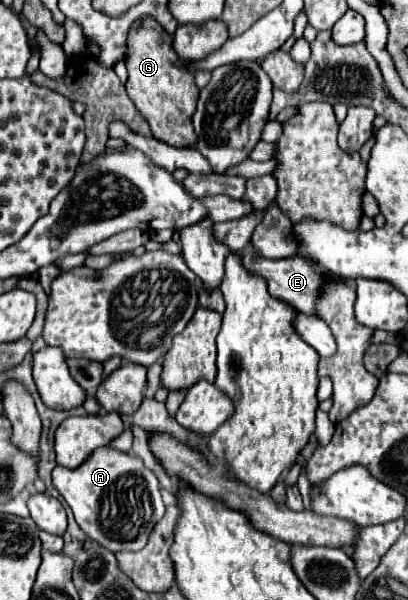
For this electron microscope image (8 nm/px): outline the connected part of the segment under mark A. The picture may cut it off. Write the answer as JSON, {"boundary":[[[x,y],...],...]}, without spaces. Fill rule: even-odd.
{"boundary":[[[110,446],[92,452],[78,468],[56,466],[52,482],[74,512],[78,526],[110,552],[140,550],[156,522],[164,516],[164,502],[158,478],[138,456],[114,450]]]}

